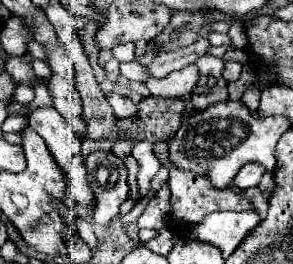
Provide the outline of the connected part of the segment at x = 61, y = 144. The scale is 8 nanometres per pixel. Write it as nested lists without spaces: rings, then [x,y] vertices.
[[[54,107],[32,109],[32,113],[28,115],[28,125],[34,131],[40,133],[40,137],[46,141],[50,153],[54,155],[56,163],[68,173],[68,185],[70,185],[78,205],[82,205],[86,209],[92,209],[92,193],[90,193],[90,187],[86,185],[86,165],[84,165],[84,159],[82,159],[82,153],[80,153],[80,139],[76,135],[76,131],[66,123],[66,119]]]

